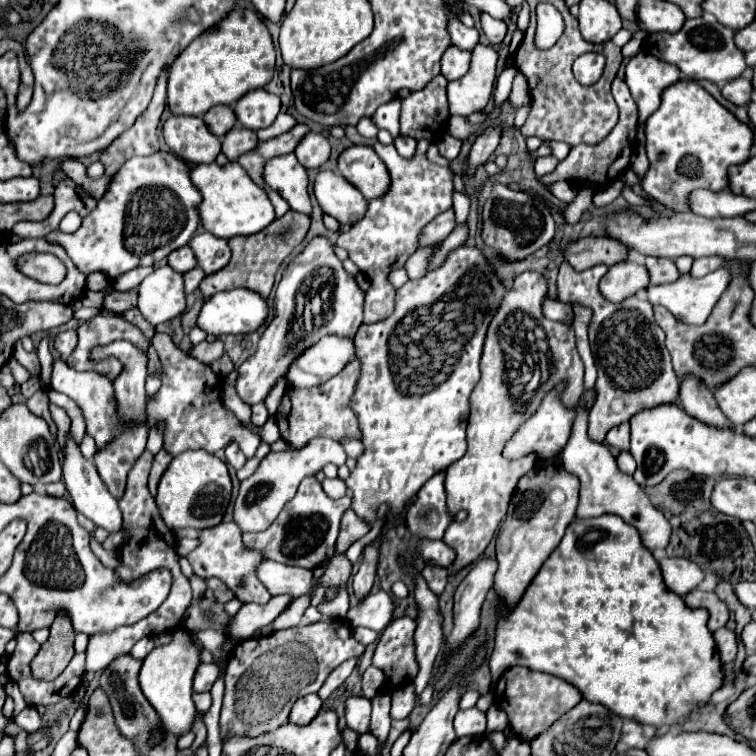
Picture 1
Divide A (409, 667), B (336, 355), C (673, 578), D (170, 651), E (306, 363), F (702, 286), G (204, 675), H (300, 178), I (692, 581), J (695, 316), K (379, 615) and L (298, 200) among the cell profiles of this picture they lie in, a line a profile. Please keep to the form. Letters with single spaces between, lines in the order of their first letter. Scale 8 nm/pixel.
A
B E
C I
D
F J
G
H L
K

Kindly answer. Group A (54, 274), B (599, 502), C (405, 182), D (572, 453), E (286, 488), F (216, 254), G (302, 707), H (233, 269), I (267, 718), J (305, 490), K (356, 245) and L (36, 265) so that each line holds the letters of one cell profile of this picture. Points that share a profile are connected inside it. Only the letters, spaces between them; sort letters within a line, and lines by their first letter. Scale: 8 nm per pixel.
A L
B D
C K
E
F
G
H
I
J

